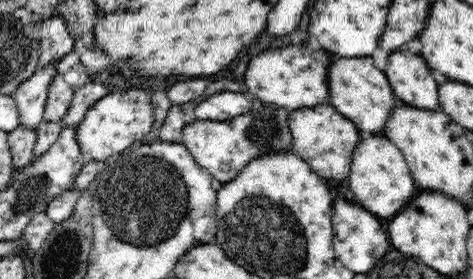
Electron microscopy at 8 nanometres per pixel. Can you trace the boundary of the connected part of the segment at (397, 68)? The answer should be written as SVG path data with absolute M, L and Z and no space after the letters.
M405 47L390 54L385 66L385 75L392 90L403 103L416 108L439 108L438 83L421 55Z

